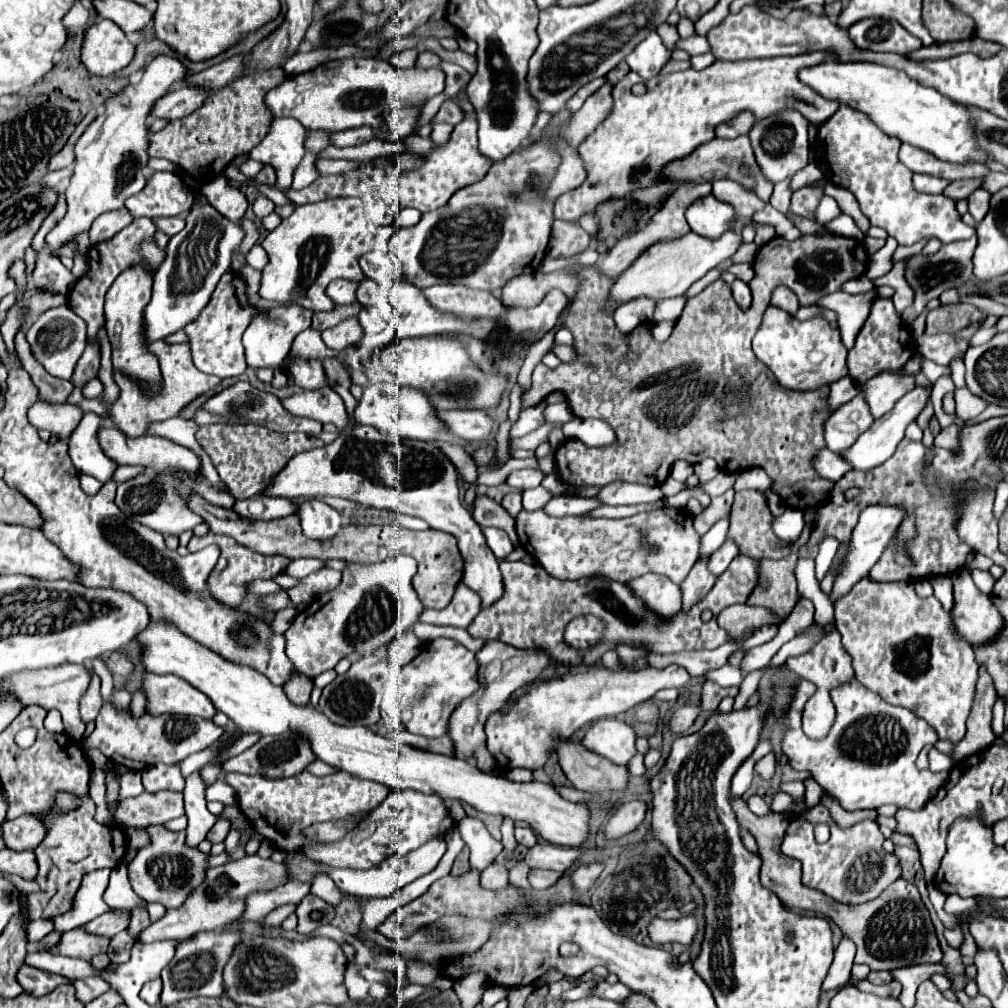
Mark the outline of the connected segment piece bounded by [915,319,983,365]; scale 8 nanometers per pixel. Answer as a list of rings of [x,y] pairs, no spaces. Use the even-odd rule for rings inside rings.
[[[983,319],[967,325],[965,329],[961,329],[955,335],[921,335],[915,339],[917,343],[917,351],[925,357],[935,361],[937,365],[949,365],[953,359],[963,357],[963,353],[969,347],[969,339],[973,337],[975,331],[979,331],[983,325]]]

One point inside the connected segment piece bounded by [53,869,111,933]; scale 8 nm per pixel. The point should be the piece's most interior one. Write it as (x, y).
(88, 903)

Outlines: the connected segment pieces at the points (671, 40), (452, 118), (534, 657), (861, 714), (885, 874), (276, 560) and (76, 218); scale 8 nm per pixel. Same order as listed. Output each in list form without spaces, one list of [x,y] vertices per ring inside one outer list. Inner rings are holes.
[[[663,23],[663,25],[657,29],[657,33],[659,33],[659,37],[663,39],[663,45],[665,45],[669,51],[673,51],[675,45],[677,45],[677,41],[679,41],[679,33],[677,33],[677,29],[675,29],[673,25]]]
[[[449,99],[449,101],[445,101],[441,105],[441,109],[437,111],[437,115],[433,117],[431,123],[451,123],[451,125],[457,125],[463,117],[465,117],[465,113],[457,105],[457,101],[455,99]]]
[[[489,641],[489,645],[477,651],[477,661],[479,661],[481,689],[455,709],[449,721],[449,737],[455,743],[455,757],[465,759],[465,755],[475,755],[481,765],[481,771],[493,773],[497,771],[497,763],[493,763],[493,755],[489,755],[485,747],[485,731],[483,731],[487,717],[493,715],[493,711],[499,711],[515,689],[537,679],[537,675],[541,675],[553,663],[553,659],[549,659],[545,651],[521,651],[501,641]]]
[[[799,679],[795,687],[795,699],[791,703],[791,709],[785,717],[785,737],[783,737],[783,753],[787,755],[791,767],[795,771],[809,771],[811,777],[829,793],[833,795],[845,811],[857,811],[857,809],[879,809],[881,805],[897,805],[897,809],[921,809],[927,803],[929,791],[939,789],[947,783],[949,772],[933,773],[929,770],[919,770],[915,767],[915,759],[923,745],[933,745],[938,741],[936,731],[923,719],[917,719],[915,713],[885,703],[877,693],[863,687],[857,679],[835,687],[831,691],[831,699],[837,709],[835,725],[831,727],[829,735],[821,741],[809,739],[801,729],[801,715],[807,699],[817,691],[817,687],[807,681]]]
[[[819,803],[811,807],[805,817],[793,815],[789,819],[789,827],[781,843],[781,853],[801,861],[803,865],[801,881],[805,887],[823,891],[825,895],[829,895],[839,903],[859,905],[873,901],[885,887],[889,887],[901,877],[899,859],[883,849],[883,841],[885,837],[879,831],[877,821],[861,821],[859,825],[853,825],[849,829],[841,829],[835,825],[829,811]],[[815,823],[827,823],[831,827],[831,837],[823,845],[817,845],[813,839]],[[859,871],[861,873],[865,871],[865,877],[861,877]],[[867,873],[869,873],[869,881],[867,881]]]
[[[209,533],[205,537],[191,537],[189,541],[189,551],[199,551],[207,545],[219,545],[221,547],[221,557],[219,557],[219,563],[215,567],[215,571],[211,573],[209,577],[209,591],[215,595],[217,601],[221,601],[223,605],[229,605],[229,607],[235,607],[239,605],[245,595],[247,595],[247,585],[253,581],[253,579],[273,579],[277,577],[279,573],[285,573],[291,559],[289,557],[283,557],[283,555],[261,555],[253,549],[247,549],[243,545],[239,545],[235,539],[227,537],[227,535],[215,535],[215,533]]]
[[[159,55],[155,57],[147,67],[145,75],[137,85],[127,85],[123,93],[117,97],[111,97],[107,101],[107,111],[99,115],[87,131],[81,135],[75,147],[75,173],[71,177],[71,183],[65,191],[67,195],[67,215],[65,219],[47,235],[47,247],[37,253],[37,265],[33,271],[33,283],[41,287],[43,291],[53,291],[67,295],[73,289],[73,283],[77,281],[71,271],[51,253],[59,247],[63,247],[73,235],[81,231],[89,231],[93,221],[107,211],[121,209],[125,199],[139,193],[145,187],[143,167],[149,161],[147,155],[147,117],[153,109],[153,103],[169,93],[171,85],[175,81],[185,81],[187,71],[185,65],[173,57]],[[129,97],[129,107],[121,105],[121,99]]]

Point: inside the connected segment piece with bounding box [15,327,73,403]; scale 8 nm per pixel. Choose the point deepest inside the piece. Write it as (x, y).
(54, 390)

